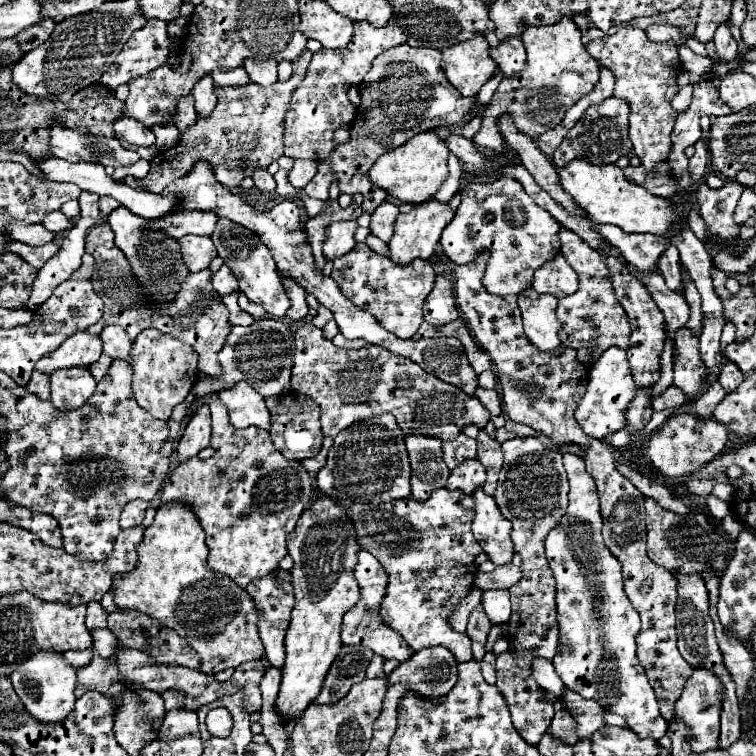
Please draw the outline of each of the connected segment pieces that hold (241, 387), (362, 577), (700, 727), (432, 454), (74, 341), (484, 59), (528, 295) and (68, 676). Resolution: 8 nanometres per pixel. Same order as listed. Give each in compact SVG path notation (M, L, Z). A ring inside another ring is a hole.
M237 383L233 389L219 391L219 399L227 407L229 421L235 429L245 429L249 425L269 429L265 399L249 383Z
M359 551L359 563L355 567L355 579L361 587L361 599L359 603L349 609L343 617L343 633L341 633L341 641L344 645L361 645L361 647L369 647L375 655L381 655L383 659L397 659L399 663L409 659L409 645L403 641L403 637L399 633L395 633L393 629L389 629L379 615L379 605L385 597L385 589L387 589L387 573L383 569L383 565L369 555L367 551Z
M695 669L689 681L685 681L681 699L675 705L675 719L685 721L691 729L691 751L707 753L719 748L721 701L723 701L723 683L709 669Z
M407 433L405 445L411 461L411 495L425 501L431 491L445 487L451 473L443 463L441 441L421 433Z
M75 333L73 337L65 339L59 345L59 349L55 349L47 357L39 359L35 369L45 375L51 375L57 369L89 367L99 357L101 357L101 339L97 335L89 335L89 333Z
M485 37L443 49L443 71L451 85L465 97L475 97L481 85L495 73L497 63L489 57Z
M533 289L519 293L519 309L523 315L525 335L535 347L543 351L551 351L561 343L557 335L561 323L557 321L555 307L557 307L557 299L551 295L541 295L535 293Z
M37 653L29 661L25 661L17 671L11 675L11 683L15 693L19 695L21 703L25 705L25 711L43 725L59 723L63 721L77 701L73 689L75 689L75 669L59 655L59 653Z

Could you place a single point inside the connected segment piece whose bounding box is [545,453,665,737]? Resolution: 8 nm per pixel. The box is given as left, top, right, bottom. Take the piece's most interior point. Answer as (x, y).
(597, 624)

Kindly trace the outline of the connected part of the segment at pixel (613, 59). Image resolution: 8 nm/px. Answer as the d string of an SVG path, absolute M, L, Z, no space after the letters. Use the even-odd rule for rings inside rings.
M625 27L613 35L605 35L587 45L587 51L615 75L615 95L629 103L629 137L633 141L635 155L645 169L653 169L655 163L667 159L673 125L677 111L671 107L671 99L679 91L677 77L683 71L673 43L653 43L645 37L643 29Z

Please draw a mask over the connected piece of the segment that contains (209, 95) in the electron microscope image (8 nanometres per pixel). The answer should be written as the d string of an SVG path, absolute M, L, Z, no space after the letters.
M211 75L203 77L195 87L193 87L193 97L195 97L195 111L199 113L199 117L209 117L209 111L215 109L215 91L213 91L213 83L211 83Z

